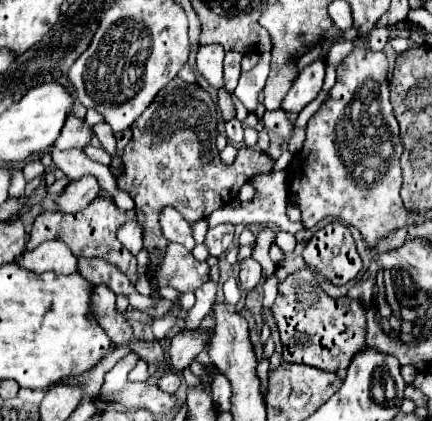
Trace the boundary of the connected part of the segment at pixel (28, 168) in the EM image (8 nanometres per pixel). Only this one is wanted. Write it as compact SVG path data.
M32 160L32 162L28 162L28 164L22 168L22 174L24 174L24 180L26 180L26 182L32 182L34 178L44 176L44 166L42 166L40 160Z

